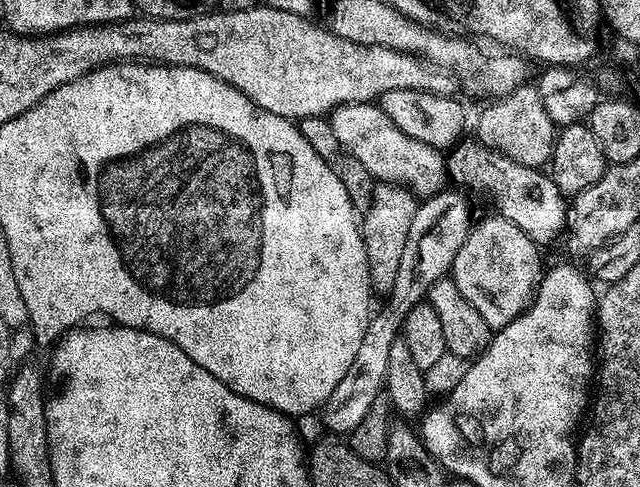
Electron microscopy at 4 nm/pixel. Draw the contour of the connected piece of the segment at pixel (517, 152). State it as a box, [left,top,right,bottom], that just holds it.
[475,83,558,169]

